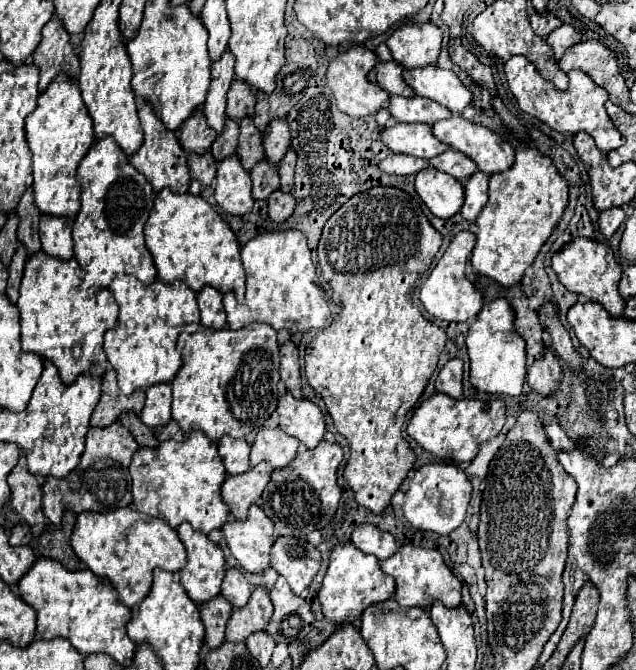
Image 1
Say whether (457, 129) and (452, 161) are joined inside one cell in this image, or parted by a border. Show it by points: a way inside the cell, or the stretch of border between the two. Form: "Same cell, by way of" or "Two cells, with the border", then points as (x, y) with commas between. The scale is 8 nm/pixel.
Two cells, with the border (451, 149), (457, 150), (458, 152), (461, 152), (462, 154), (466, 154), (466, 156), (469, 156), (478, 165), (479, 171)

